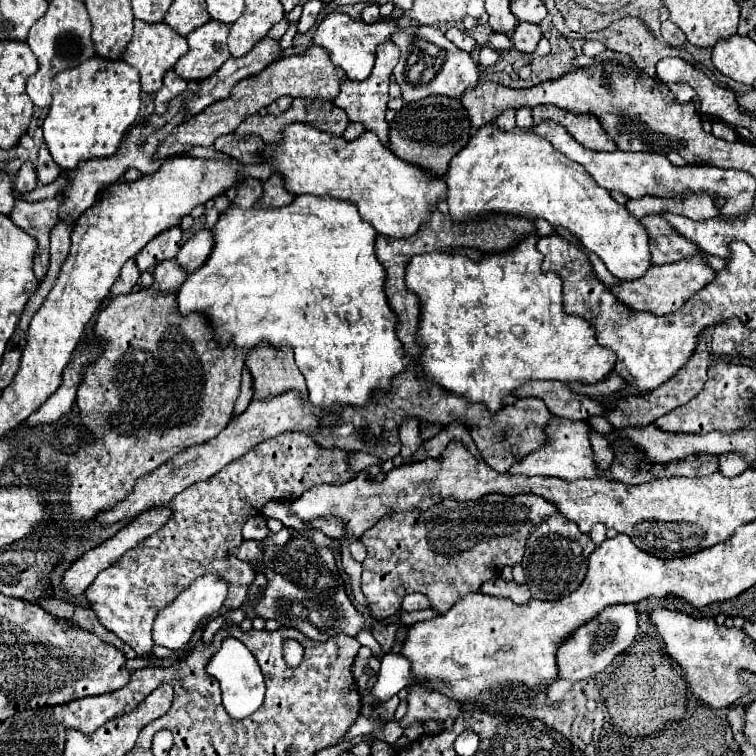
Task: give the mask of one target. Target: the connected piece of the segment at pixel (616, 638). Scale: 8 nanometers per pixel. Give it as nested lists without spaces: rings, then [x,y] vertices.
[[[613,604],[603,608],[593,620],[575,628],[563,644],[557,648],[557,668],[559,678],[569,678],[573,682],[589,678],[603,672],[617,654],[631,646],[637,634],[637,610],[633,604]]]

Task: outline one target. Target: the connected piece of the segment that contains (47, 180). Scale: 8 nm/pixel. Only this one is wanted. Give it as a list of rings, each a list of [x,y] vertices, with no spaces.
[[[41,144],[39,148],[39,158],[37,158],[37,176],[43,184],[51,184],[57,180],[57,176],[61,174],[61,168],[53,162],[49,150],[45,144]]]

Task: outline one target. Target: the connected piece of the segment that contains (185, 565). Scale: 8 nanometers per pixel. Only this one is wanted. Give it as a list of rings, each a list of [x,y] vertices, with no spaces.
[[[287,432],[277,438],[269,438],[261,444],[257,444],[251,452],[243,454],[235,462],[227,464],[223,470],[219,470],[215,476],[211,476],[205,482],[197,482],[189,488],[185,488],[181,494],[177,494],[171,504],[163,504],[161,508],[171,510],[171,518],[167,524],[145,538],[139,546],[131,548],[123,558],[119,558],[115,564],[111,564],[107,570],[99,572],[97,578],[91,582],[87,588],[87,600],[89,608],[97,614],[99,622],[119,636],[125,644],[129,644],[137,656],[147,656],[151,654],[153,648],[153,638],[151,638],[151,628],[153,620],[159,612],[159,608],[165,608],[179,592],[183,592],[195,578],[205,576],[207,572],[217,572],[217,576],[223,576],[229,582],[229,594],[225,600],[225,606],[229,610],[239,608],[241,602],[247,598],[247,588],[253,584],[253,568],[249,562],[239,560],[235,554],[229,554],[233,548],[237,548],[243,542],[241,528],[243,524],[259,516],[263,512],[263,506],[271,500],[297,500],[303,492],[311,490],[317,484],[337,484],[337,482],[347,482],[353,474],[349,472],[347,464],[349,452],[339,450],[339,448],[323,448],[319,446],[309,434],[305,432]]]

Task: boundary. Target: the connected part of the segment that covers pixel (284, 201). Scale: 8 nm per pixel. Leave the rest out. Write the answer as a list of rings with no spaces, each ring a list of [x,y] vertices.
[[[273,174],[265,184],[263,184],[263,196],[255,204],[255,208],[281,208],[287,206],[295,200],[293,194],[287,194],[281,176]]]

